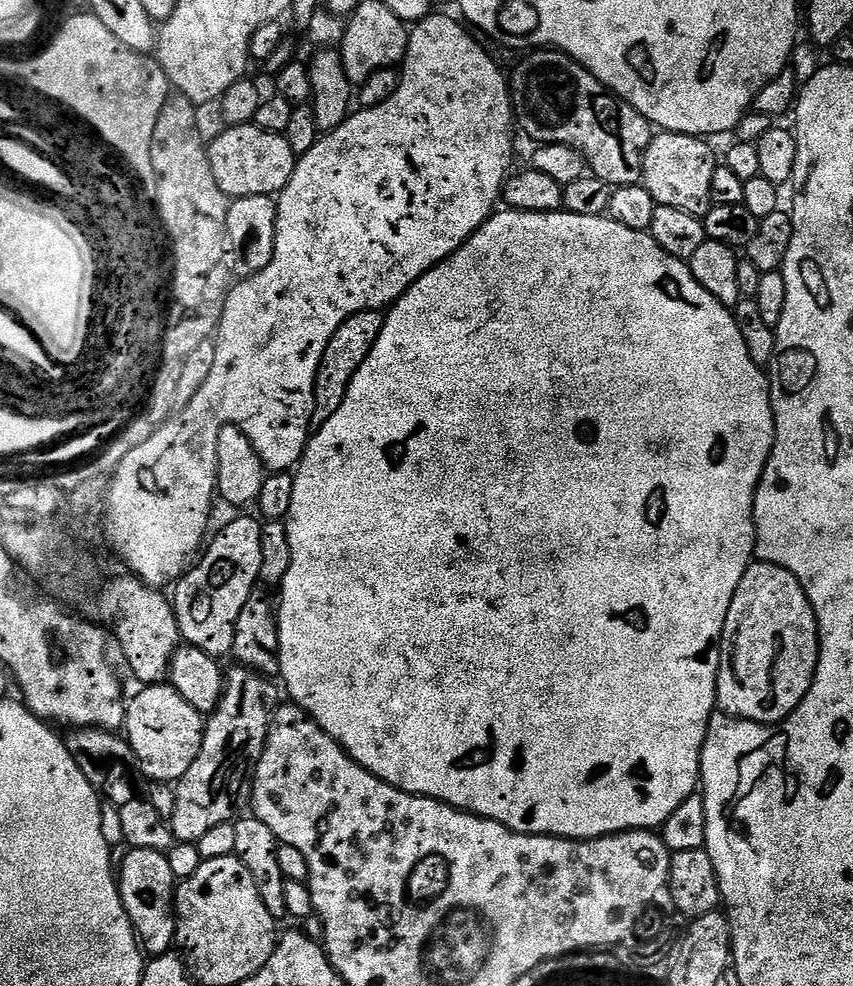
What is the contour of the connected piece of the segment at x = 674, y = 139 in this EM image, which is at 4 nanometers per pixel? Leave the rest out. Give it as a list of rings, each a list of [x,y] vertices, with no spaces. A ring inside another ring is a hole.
[[[657,131],[644,151],[640,183],[650,190],[650,198],[662,206],[674,206],[674,210],[686,210],[686,214],[703,217],[714,207],[710,198],[710,181],[718,156],[712,153],[707,139],[681,132]]]

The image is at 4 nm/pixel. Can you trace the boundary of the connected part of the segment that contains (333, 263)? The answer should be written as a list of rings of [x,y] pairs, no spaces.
[[[430,14],[419,24],[415,25],[408,34],[408,52],[404,55],[402,61],[402,71],[400,72],[400,85],[398,90],[390,98],[386,98],[386,102],[382,102],[382,106],[374,106],[373,108],[360,108],[353,111],[346,122],[342,122],[342,126],[338,126],[332,132],[321,135],[317,140],[316,145],[310,149],[304,156],[299,157],[296,162],[296,169],[290,178],[290,182],[278,194],[276,200],[276,233],[274,234],[274,254],[270,258],[270,262],[260,272],[255,272],[252,276],[241,279],[240,284],[233,283],[230,291],[223,297],[224,313],[220,319],[220,327],[216,329],[216,361],[218,362],[218,375],[220,375],[220,384],[228,384],[230,389],[230,398],[232,400],[232,412],[236,412],[236,416],[232,416],[232,420],[243,420],[240,429],[245,432],[246,438],[250,438],[250,442],[254,446],[254,450],[258,454],[261,465],[265,469],[273,472],[286,472],[295,469],[300,463],[300,459],[304,457],[304,448],[307,446],[310,439],[311,416],[314,410],[314,390],[315,376],[318,374],[319,363],[322,362],[323,352],[326,350],[327,343],[334,337],[334,332],[352,315],[358,314],[360,311],[370,311],[372,309],[384,310],[396,303],[400,296],[407,290],[411,284],[418,282],[418,278],[425,276],[435,264],[440,264],[448,256],[453,256],[464,243],[468,241],[474,233],[477,232],[488,221],[488,217],[497,211],[498,201],[501,199],[504,190],[504,181],[510,175],[508,167],[512,164],[512,128],[514,132],[514,113],[512,111],[512,93],[510,91],[510,80],[507,75],[500,73],[498,65],[492,61],[492,56],[471,36],[473,33],[459,19],[451,20],[448,16],[436,16]]]

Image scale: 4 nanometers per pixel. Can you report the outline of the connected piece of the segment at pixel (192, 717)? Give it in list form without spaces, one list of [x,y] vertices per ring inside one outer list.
[[[171,683],[149,684],[141,687],[139,691],[140,693],[133,700],[131,697],[127,701],[123,731],[126,733],[129,746],[136,755],[136,763],[141,777],[164,784],[179,782],[186,774],[186,770],[190,770],[190,766],[194,766],[194,758],[198,758],[198,754],[202,750],[205,717],[198,710],[194,710],[194,706],[190,706],[190,702],[186,702],[186,698],[182,698],[182,694],[178,694],[178,690],[174,690]]]

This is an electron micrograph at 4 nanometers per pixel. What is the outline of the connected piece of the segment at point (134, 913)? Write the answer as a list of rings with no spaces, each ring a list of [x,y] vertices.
[[[128,848],[125,853],[124,861],[118,864],[118,883],[126,914],[132,920],[141,949],[149,957],[165,955],[176,938],[174,877],[170,862],[165,853],[154,850]]]

